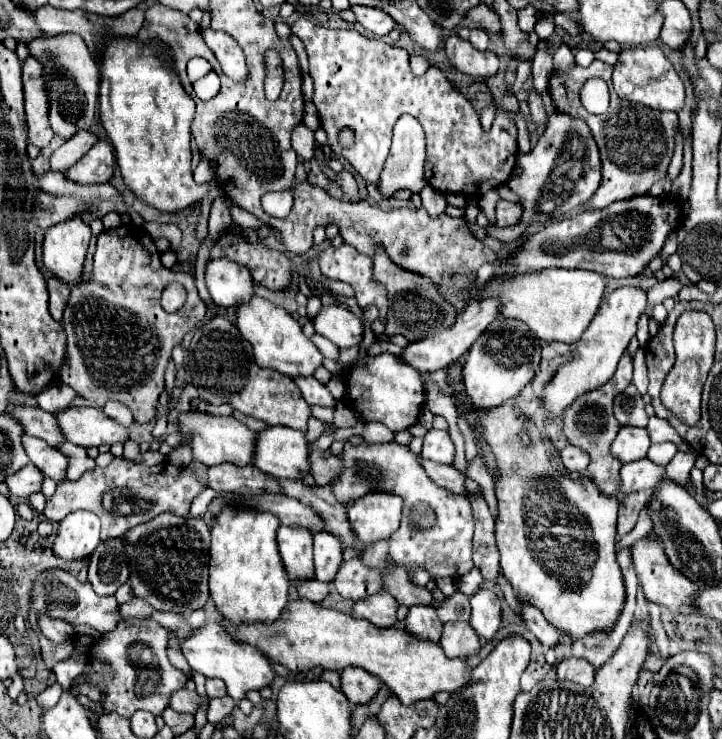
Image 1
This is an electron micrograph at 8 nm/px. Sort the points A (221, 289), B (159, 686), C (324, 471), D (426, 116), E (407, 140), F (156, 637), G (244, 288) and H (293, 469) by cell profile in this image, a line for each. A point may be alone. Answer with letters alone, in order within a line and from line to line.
A G
B F
C
D
E
H

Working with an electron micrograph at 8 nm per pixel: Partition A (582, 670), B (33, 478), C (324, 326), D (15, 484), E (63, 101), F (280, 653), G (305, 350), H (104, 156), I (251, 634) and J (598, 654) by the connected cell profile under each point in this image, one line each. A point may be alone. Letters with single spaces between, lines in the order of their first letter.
A
B D
C
E
F I
G
H
J

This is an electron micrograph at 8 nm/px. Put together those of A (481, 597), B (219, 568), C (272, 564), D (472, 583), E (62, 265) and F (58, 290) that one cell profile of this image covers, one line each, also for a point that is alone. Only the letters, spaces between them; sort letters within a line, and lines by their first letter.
A
B C
D
E
F

